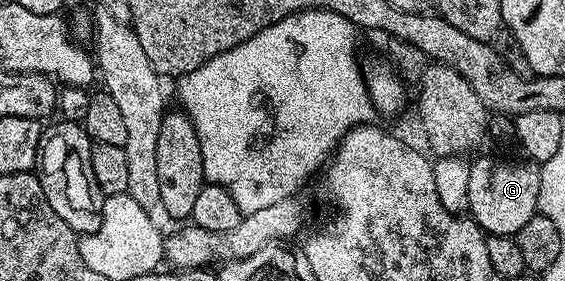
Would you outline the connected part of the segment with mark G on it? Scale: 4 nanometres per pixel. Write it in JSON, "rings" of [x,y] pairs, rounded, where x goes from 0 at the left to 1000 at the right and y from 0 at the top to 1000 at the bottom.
{"rings":[[[846,562],[832,577],[828,751],[844,815],[860,833],[915,840],[920,811],[952,758],[958,601],[936,569],[894,577],[888,562]]]}

